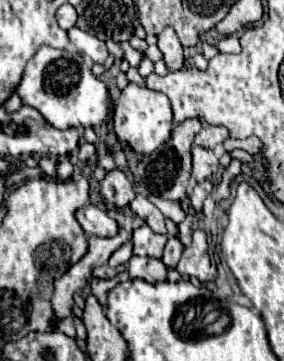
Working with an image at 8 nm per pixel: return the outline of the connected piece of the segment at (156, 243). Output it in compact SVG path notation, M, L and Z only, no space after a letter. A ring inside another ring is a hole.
M141 225L133 231L133 255L149 255L149 257L161 257L163 247L167 243L167 233L155 233L149 225Z

